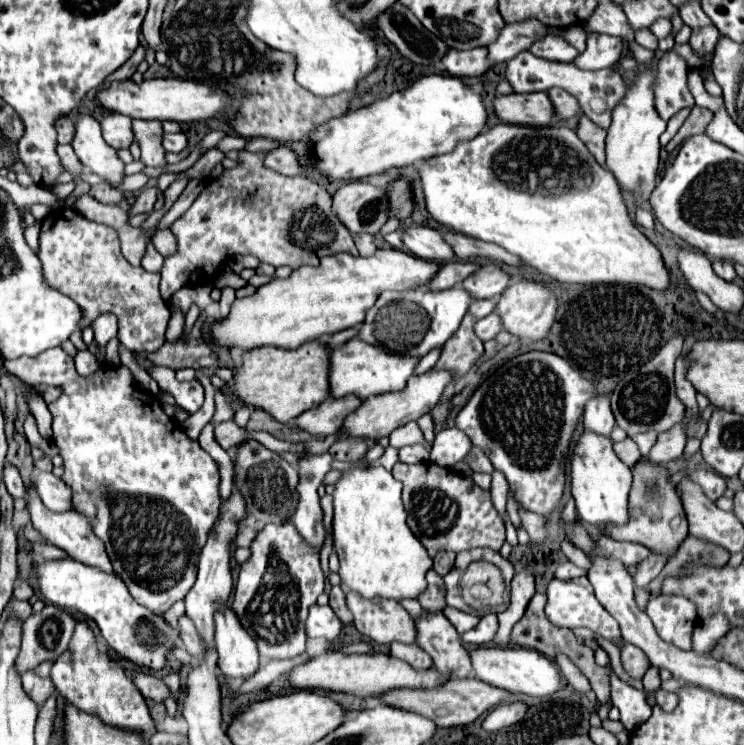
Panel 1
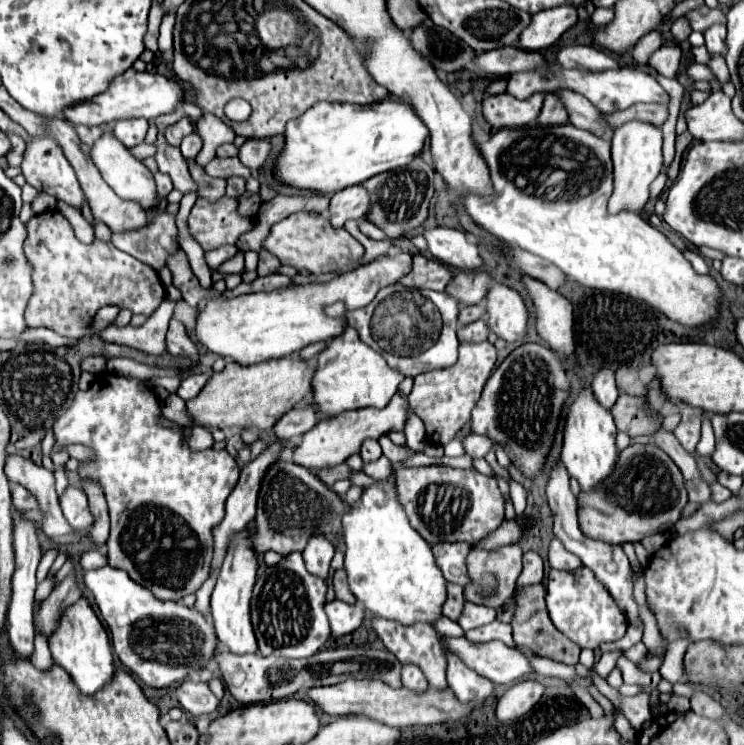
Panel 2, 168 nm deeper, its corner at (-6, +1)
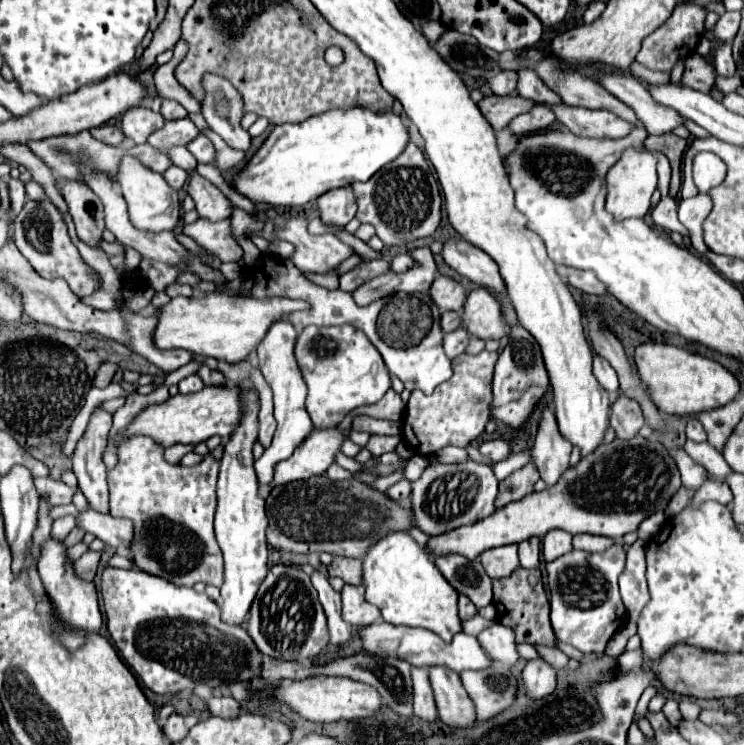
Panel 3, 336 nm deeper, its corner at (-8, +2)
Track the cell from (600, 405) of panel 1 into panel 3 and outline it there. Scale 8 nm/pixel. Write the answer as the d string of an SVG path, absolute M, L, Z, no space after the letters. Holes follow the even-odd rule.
M600 356L594 358L594 376L606 392L610 392L610 394L618 392L618 378L616 378L614 368Z

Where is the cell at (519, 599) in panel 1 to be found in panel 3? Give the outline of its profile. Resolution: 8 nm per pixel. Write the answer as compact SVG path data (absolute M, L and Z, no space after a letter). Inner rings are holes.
M530 538L518 544L520 546L520 566L532 570L540 566L540 538Z

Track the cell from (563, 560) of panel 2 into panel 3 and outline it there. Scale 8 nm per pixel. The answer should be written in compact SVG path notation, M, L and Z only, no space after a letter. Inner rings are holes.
M550 530L544 536L542 554L544 554L546 562L552 562L568 552L572 552L572 534L568 534L564 530Z

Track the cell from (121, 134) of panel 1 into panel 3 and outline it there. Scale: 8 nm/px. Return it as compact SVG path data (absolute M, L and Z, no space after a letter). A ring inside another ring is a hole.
M132 108L122 116L122 132L134 144L144 144L148 136L162 126L164 126L162 114L156 114L150 108Z

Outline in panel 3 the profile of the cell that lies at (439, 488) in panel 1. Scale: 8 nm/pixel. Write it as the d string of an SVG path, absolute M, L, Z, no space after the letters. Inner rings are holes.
M464 460L460 464L432 462L418 480L412 482L410 510L414 514L414 526L428 536L440 536L460 526L474 524L496 512L498 480L490 466Z

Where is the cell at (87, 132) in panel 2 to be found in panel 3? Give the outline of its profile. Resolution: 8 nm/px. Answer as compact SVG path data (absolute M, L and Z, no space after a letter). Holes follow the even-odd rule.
M98 126L98 128L92 128L90 134L92 134L96 140L100 140L100 142L104 142L104 144L110 144L110 146L120 146L122 140L124 140L122 130L116 128L116 126Z

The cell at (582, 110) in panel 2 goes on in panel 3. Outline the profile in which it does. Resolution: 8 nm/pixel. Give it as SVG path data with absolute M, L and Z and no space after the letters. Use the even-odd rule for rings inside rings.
M520 68L518 70L518 94L522 94L524 98L530 98L530 100L534 100L534 102L538 102L538 104L562 104L562 98L556 94L556 92L552 92L538 76L536 76L536 72L534 70L530 70L530 68Z

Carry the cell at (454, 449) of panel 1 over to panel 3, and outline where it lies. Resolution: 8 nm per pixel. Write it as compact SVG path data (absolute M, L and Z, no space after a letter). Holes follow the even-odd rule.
M486 440L478 446L482 456L488 456L492 462L500 462L510 454L510 446L504 440Z

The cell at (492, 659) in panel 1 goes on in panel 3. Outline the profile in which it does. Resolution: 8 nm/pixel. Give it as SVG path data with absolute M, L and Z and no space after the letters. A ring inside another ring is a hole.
M382 622L382 624L364 626L360 630L360 638L362 638L362 646L366 652L376 654L376 656L398 656L402 660L408 660L412 666L420 666L420 668L448 666L454 672L462 672L462 670L484 670L494 664L488 658L488 654L484 654L484 648L480 646L480 642L474 636L468 636L464 632L458 632L452 638L452 642L446 644L442 638L438 638L434 632L430 632L426 628L394 626L394 624Z

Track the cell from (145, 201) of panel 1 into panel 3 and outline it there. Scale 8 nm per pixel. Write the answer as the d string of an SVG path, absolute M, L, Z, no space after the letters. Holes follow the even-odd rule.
M170 166L162 176L164 176L164 180L170 184L170 188L180 190L180 188L184 186L186 178L188 178L188 172L182 170L182 168L178 168L178 166Z

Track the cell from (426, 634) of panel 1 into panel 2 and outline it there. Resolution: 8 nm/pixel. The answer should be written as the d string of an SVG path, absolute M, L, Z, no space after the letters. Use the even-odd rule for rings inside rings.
M446 653L448 657L448 687L454 691L460 703L486 701L494 693L494 683L490 679L480 677L476 671L470 671L460 659Z

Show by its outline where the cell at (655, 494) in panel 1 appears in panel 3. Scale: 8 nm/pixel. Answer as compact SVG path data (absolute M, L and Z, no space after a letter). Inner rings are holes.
M634 436L632 440L614 440L600 450L582 458L576 468L568 468L560 482L544 492L532 492L526 498L506 504L490 518L472 526L462 526L428 544L438 554L462 554L470 560L488 548L520 544L528 538L542 538L548 530L560 528L570 534L596 534L622 540L624 534L636 532L642 520L664 512L680 488L680 472L674 458L658 440Z

